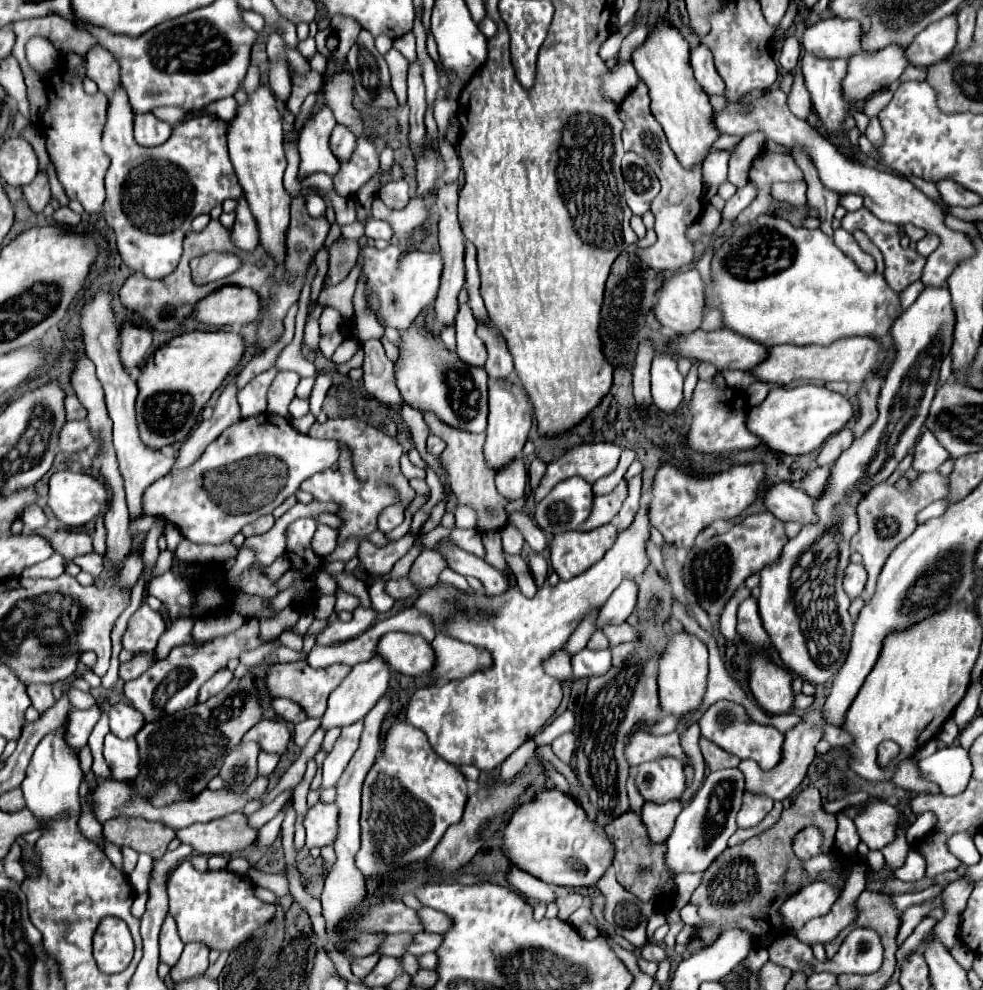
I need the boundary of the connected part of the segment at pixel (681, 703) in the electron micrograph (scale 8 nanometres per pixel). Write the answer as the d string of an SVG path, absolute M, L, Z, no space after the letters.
M669 632L669 644L665 646L665 652L659 660L659 706L663 714L675 714L681 716L693 708L697 708L703 700L705 688L707 688L707 646L703 640L689 632Z

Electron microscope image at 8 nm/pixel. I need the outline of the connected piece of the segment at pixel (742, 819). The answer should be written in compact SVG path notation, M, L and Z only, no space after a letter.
M745 790L743 792L743 802L741 802L741 810L737 814L737 824L739 828L751 828L757 826L773 808L773 800L769 800L769 796L757 796L755 792Z

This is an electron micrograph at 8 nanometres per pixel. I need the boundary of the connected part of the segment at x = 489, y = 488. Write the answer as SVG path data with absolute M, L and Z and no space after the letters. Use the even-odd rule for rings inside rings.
M421 412L431 434L437 434L439 438L443 438L447 442L445 452L441 454L441 460L447 464L447 472L449 472L449 482L451 482L451 490L457 498L455 508L457 506L471 506L477 512L477 530L481 534L485 532L497 532L507 524L507 512L505 506L509 504L509 500L505 500L495 484L493 484L493 476L495 472L485 464L485 454L483 454L483 444L485 444L485 434L471 434L471 432L461 432L461 428L449 428L449 424L441 424L441 420L437 420L437 416L433 416L433 412ZM487 510L495 510L495 516L489 518Z

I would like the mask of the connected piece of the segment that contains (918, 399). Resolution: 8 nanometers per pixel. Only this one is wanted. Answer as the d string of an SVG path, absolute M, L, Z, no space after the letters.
M945 286L941 288L925 288L913 306L901 312L901 316L893 322L893 328L889 330L889 336L893 338L893 360L887 368L881 392L879 392L879 416L869 426L869 430L859 436L831 466L831 476L821 492L821 496L815 500L815 512L817 522L805 524L801 532L787 542L787 546L781 552L781 558L775 564L765 566L761 574L761 596L759 596L759 614L763 620L763 628L769 634L773 646L777 648L783 664L801 676L805 682L811 682L815 686L825 684L831 680L839 668L847 660L849 642L853 634L853 620L849 616L849 596L843 590L843 576L845 568L849 564L851 554L851 538L855 536L859 522L857 522L857 504L869 494L871 488L885 482L901 462L901 458L915 446L915 440L921 434L923 422L929 414L931 400L937 390L939 380L939 366L953 344L953 324L955 316L951 310L951 296Z

